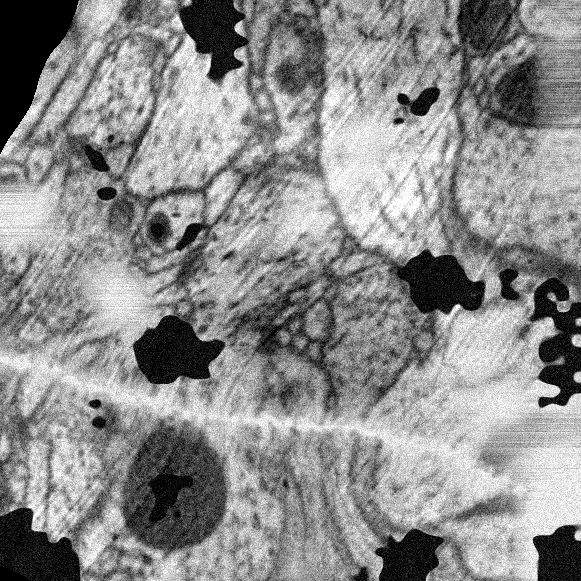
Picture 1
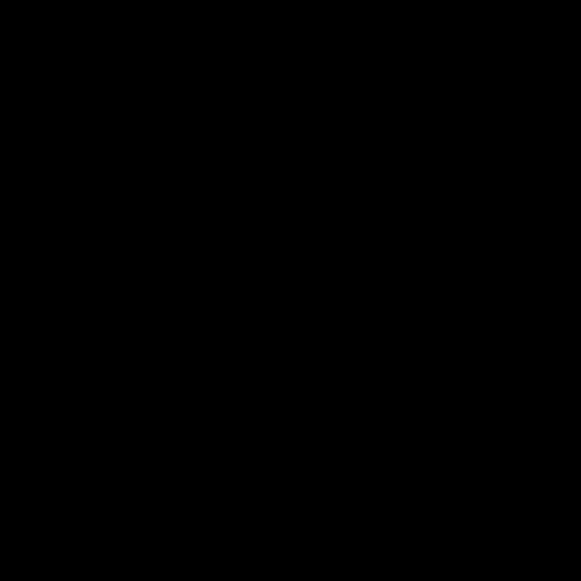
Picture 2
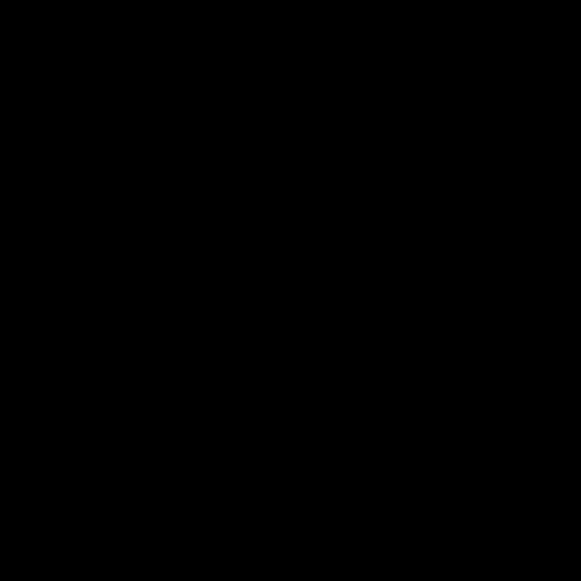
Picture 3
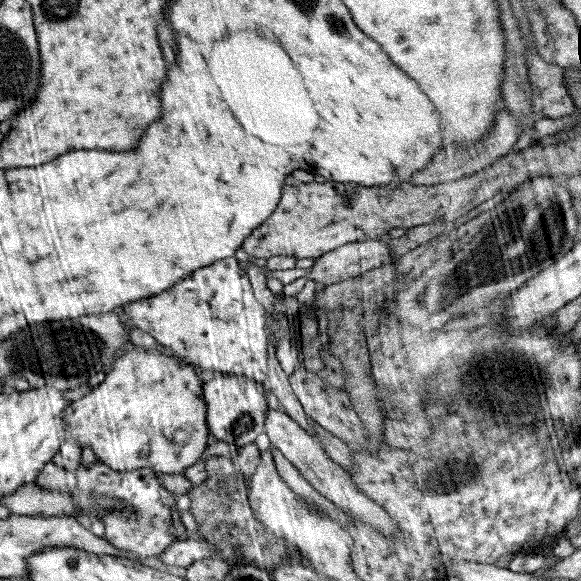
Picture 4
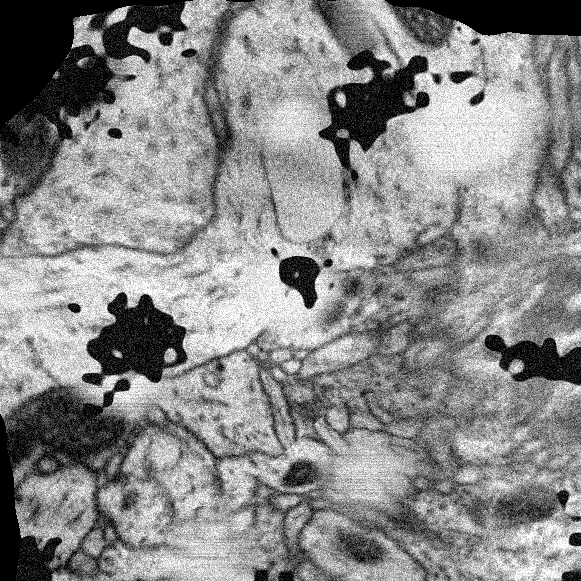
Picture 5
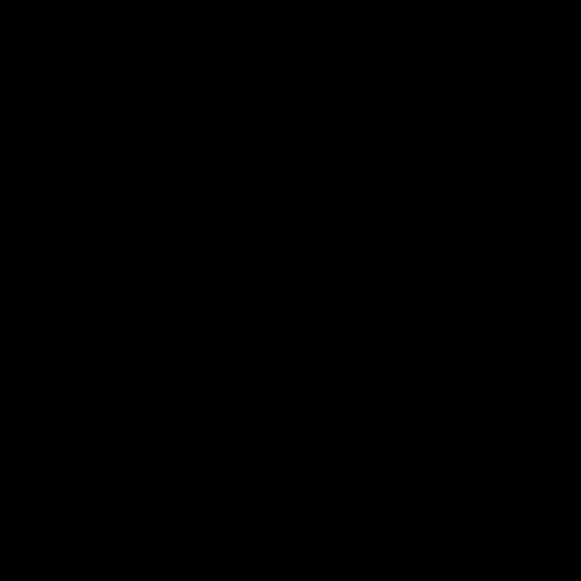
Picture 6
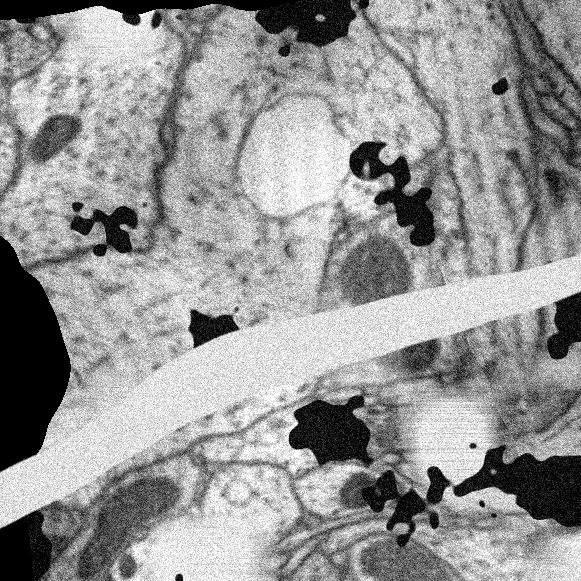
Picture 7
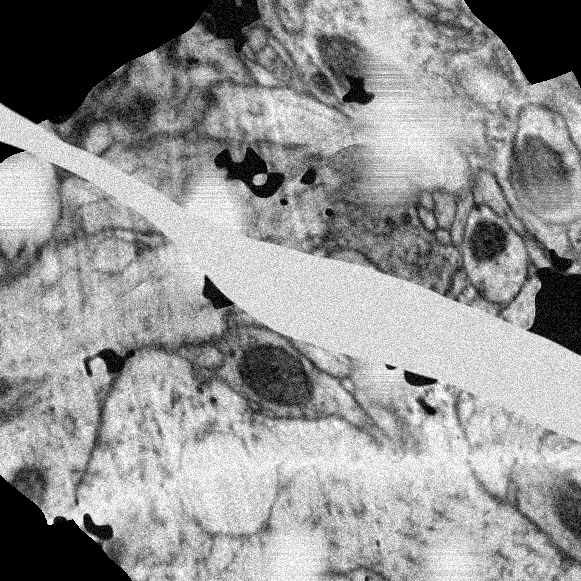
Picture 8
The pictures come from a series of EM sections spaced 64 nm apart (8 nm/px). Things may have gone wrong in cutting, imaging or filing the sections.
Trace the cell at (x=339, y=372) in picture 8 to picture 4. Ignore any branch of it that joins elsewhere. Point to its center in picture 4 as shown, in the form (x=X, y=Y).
(x=350, y=261)

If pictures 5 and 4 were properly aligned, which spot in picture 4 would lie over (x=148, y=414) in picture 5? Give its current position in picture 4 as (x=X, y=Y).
(x=125, y=335)

